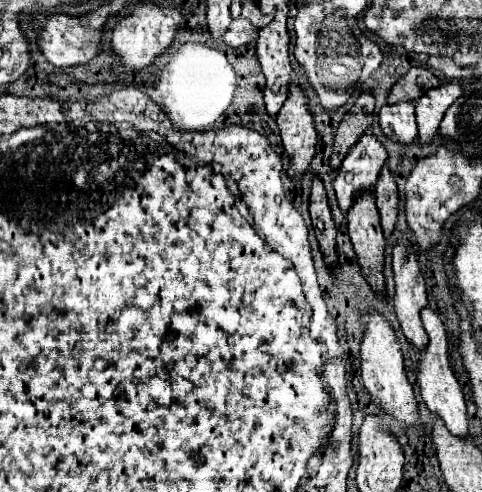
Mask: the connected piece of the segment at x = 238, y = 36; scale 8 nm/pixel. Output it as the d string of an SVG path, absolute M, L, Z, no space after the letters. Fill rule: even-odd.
M240 16L240 18L232 20L232 24L228 26L228 30L224 34L224 42L232 50L242 50L242 48L246 48L246 46L250 46L250 44L256 42L258 32L260 30L256 26L252 26L250 20L246 20L246 18Z

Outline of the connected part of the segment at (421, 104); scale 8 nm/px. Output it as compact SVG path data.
M442 83L430 88L420 100L416 100L416 122L418 122L418 142L428 144L436 134L444 118L444 112L466 93L458 83Z

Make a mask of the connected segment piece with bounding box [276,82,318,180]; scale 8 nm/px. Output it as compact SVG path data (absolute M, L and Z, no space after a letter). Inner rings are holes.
M290 84L290 94L278 112L276 122L280 126L284 150L290 156L290 178L300 180L316 154L318 134L306 106L306 96L298 84Z

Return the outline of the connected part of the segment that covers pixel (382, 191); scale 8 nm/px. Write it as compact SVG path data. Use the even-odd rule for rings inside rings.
M384 166L380 172L380 178L374 190L374 198L376 198L376 208L382 220L382 232L388 238L394 232L394 224L398 216L398 190L396 190L396 182L388 166Z

